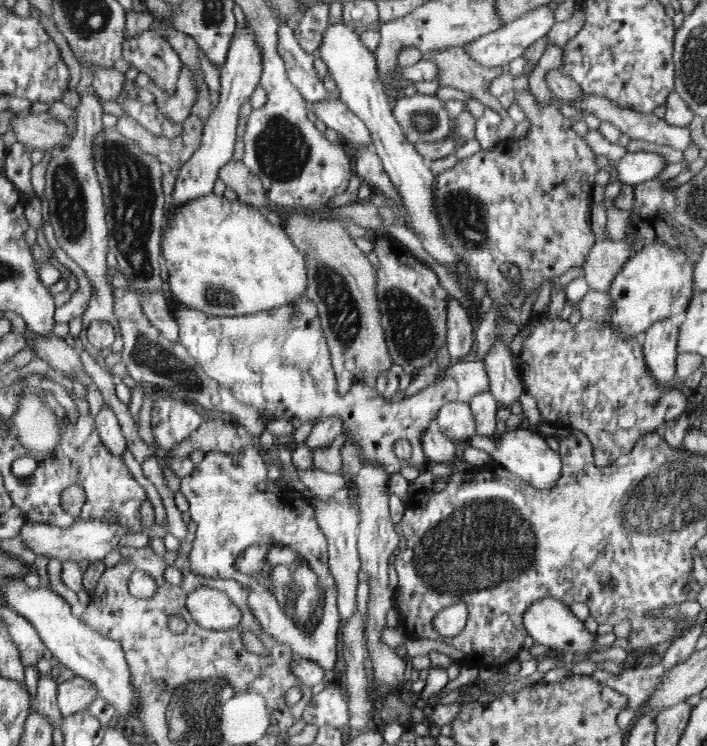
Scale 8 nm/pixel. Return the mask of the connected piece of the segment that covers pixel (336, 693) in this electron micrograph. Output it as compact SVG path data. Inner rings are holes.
M326 686L318 694L312 695L301 718L306 724L315 724L317 727L330 725L345 730L350 718L346 692L339 686Z

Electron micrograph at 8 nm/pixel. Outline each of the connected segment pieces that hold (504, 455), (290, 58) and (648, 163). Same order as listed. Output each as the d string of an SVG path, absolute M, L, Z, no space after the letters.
M507 429L502 435L482 436L476 433L465 446L473 446L487 452L492 459L502 466L505 470L516 474L530 485L538 489L549 489L556 485L561 477L562 462L561 458L556 458L556 452L550 450L544 442L544 436L540 438L538 434L530 432L529 429Z
M282 21L279 23L278 50L285 61L285 70L292 83L310 102L320 101L328 97L339 97L335 90L328 92L323 80L318 77L314 69L314 57L307 53L294 36L293 25Z
M640 151L626 152L617 165L618 180L635 186L656 177L664 170L667 162L657 152Z

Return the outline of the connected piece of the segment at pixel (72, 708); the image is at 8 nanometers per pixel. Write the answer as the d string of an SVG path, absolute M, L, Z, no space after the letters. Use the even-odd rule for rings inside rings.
M76 676L58 685L56 698L60 712L69 717L88 707L98 694L98 688L90 680Z

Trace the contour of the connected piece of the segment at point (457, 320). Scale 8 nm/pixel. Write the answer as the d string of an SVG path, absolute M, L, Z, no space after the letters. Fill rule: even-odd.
M449 296L448 312L448 353L452 359L461 359L472 350L474 326L468 311L455 297Z

